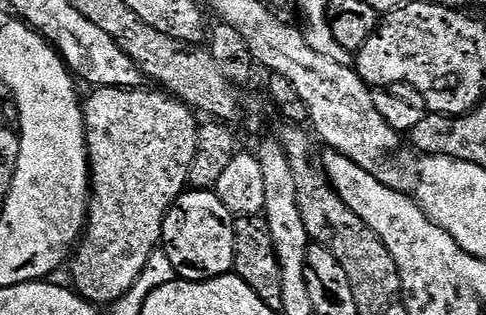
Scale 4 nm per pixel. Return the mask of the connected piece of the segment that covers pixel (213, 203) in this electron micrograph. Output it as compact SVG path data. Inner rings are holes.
M195 188L181 193L165 215L161 231L160 247L167 254L170 269L183 280L213 280L217 276L228 276L233 272L235 258L234 216L223 202L219 202L216 191L208 188Z

